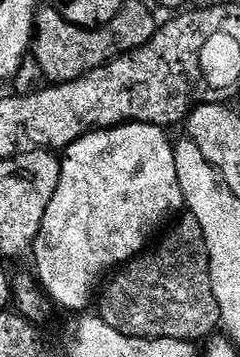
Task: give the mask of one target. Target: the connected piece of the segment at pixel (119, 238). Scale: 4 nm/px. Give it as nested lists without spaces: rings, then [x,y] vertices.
[[[126,122],[122,126],[93,130],[92,133],[86,135],[84,138],[80,138],[74,144],[70,144],[67,150],[63,151],[58,188],[54,192],[54,200],[50,200],[50,208],[46,208],[46,216],[42,216],[42,228],[38,232],[34,243],[37,274],[35,277],[38,279],[44,293],[48,295],[55,305],[57,302],[64,310],[84,310],[91,302],[93,305],[94,299],[97,297],[98,291],[101,289],[105,279],[117,268],[123,266],[124,263],[131,262],[132,259],[143,254],[146,247],[151,243],[148,241],[152,237],[154,237],[153,239],[157,237],[156,229],[167,218],[173,217],[172,219],[175,219],[185,209],[182,188],[178,188],[178,168],[174,168],[174,142],[173,139],[168,139],[164,134],[167,133],[165,127],[162,126],[151,126],[145,122]]]

